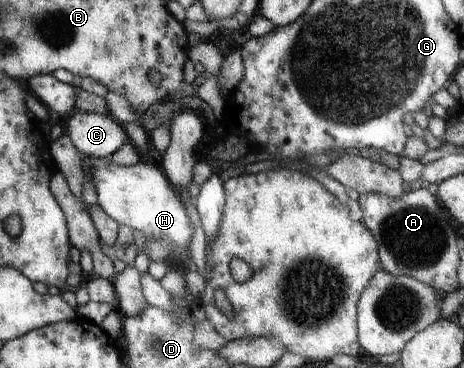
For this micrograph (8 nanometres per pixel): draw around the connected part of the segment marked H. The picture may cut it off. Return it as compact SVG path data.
M89 157L91 160L91 182L95 188L96 203L107 216L118 225L129 227L138 237L138 242L148 262L171 264L178 269L195 270L187 246L193 234L193 224L185 213L173 186L167 182L158 165L137 162L135 166L117 166L106 158Z

